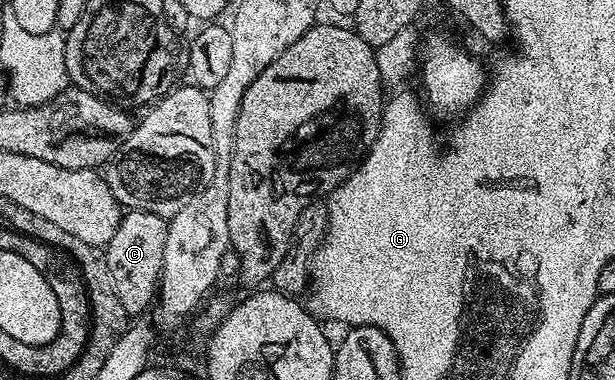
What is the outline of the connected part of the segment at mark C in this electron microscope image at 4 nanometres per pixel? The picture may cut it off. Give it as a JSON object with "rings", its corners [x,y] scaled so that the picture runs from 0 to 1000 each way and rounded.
{"rings":[[[234,550],[202,558],[190,608],[184,608],[184,629],[177,629],[171,650],[177,724],[184,724],[190,787],[197,787],[197,808],[203,808],[210,829],[236,821],[244,803],[247,811],[254,789],[268,682],[272,587],[273,574]]]}

